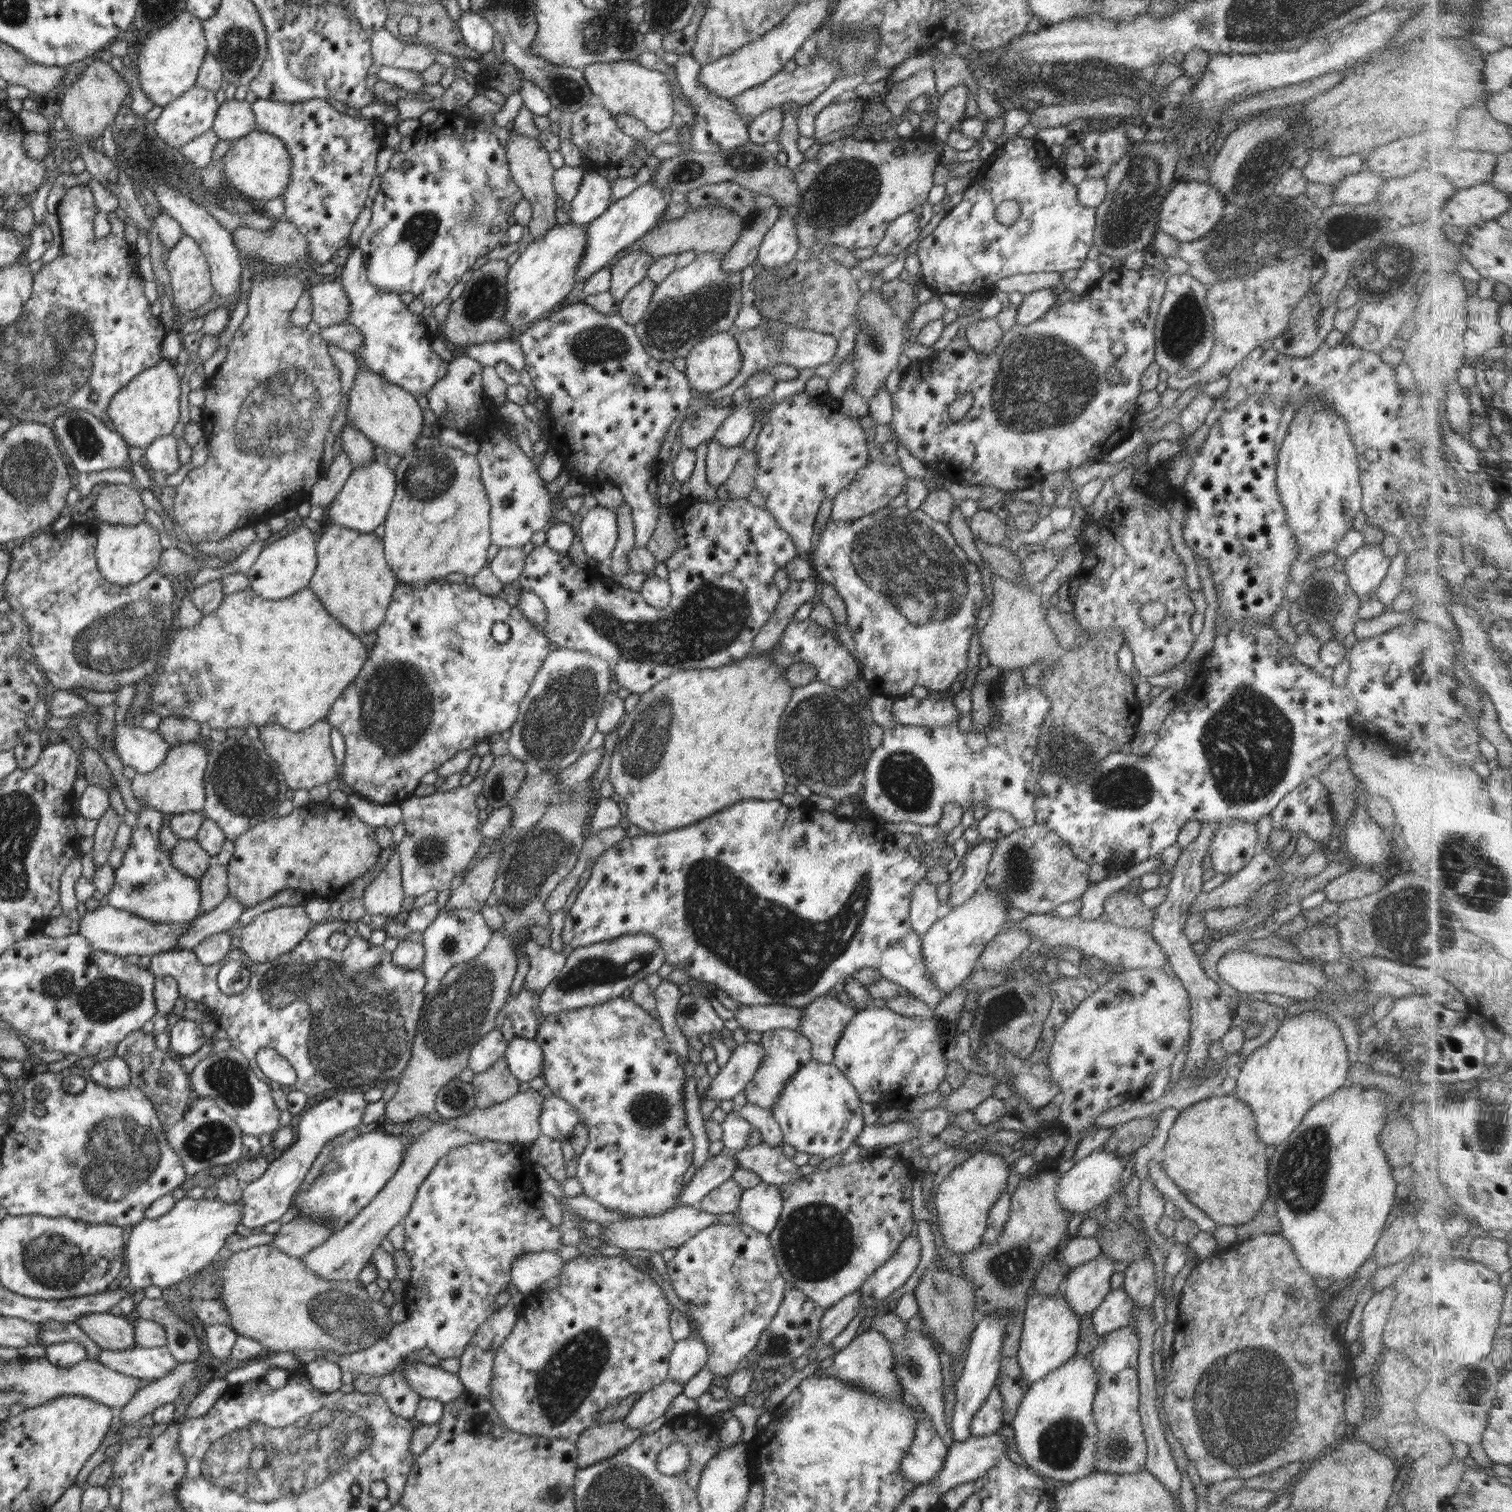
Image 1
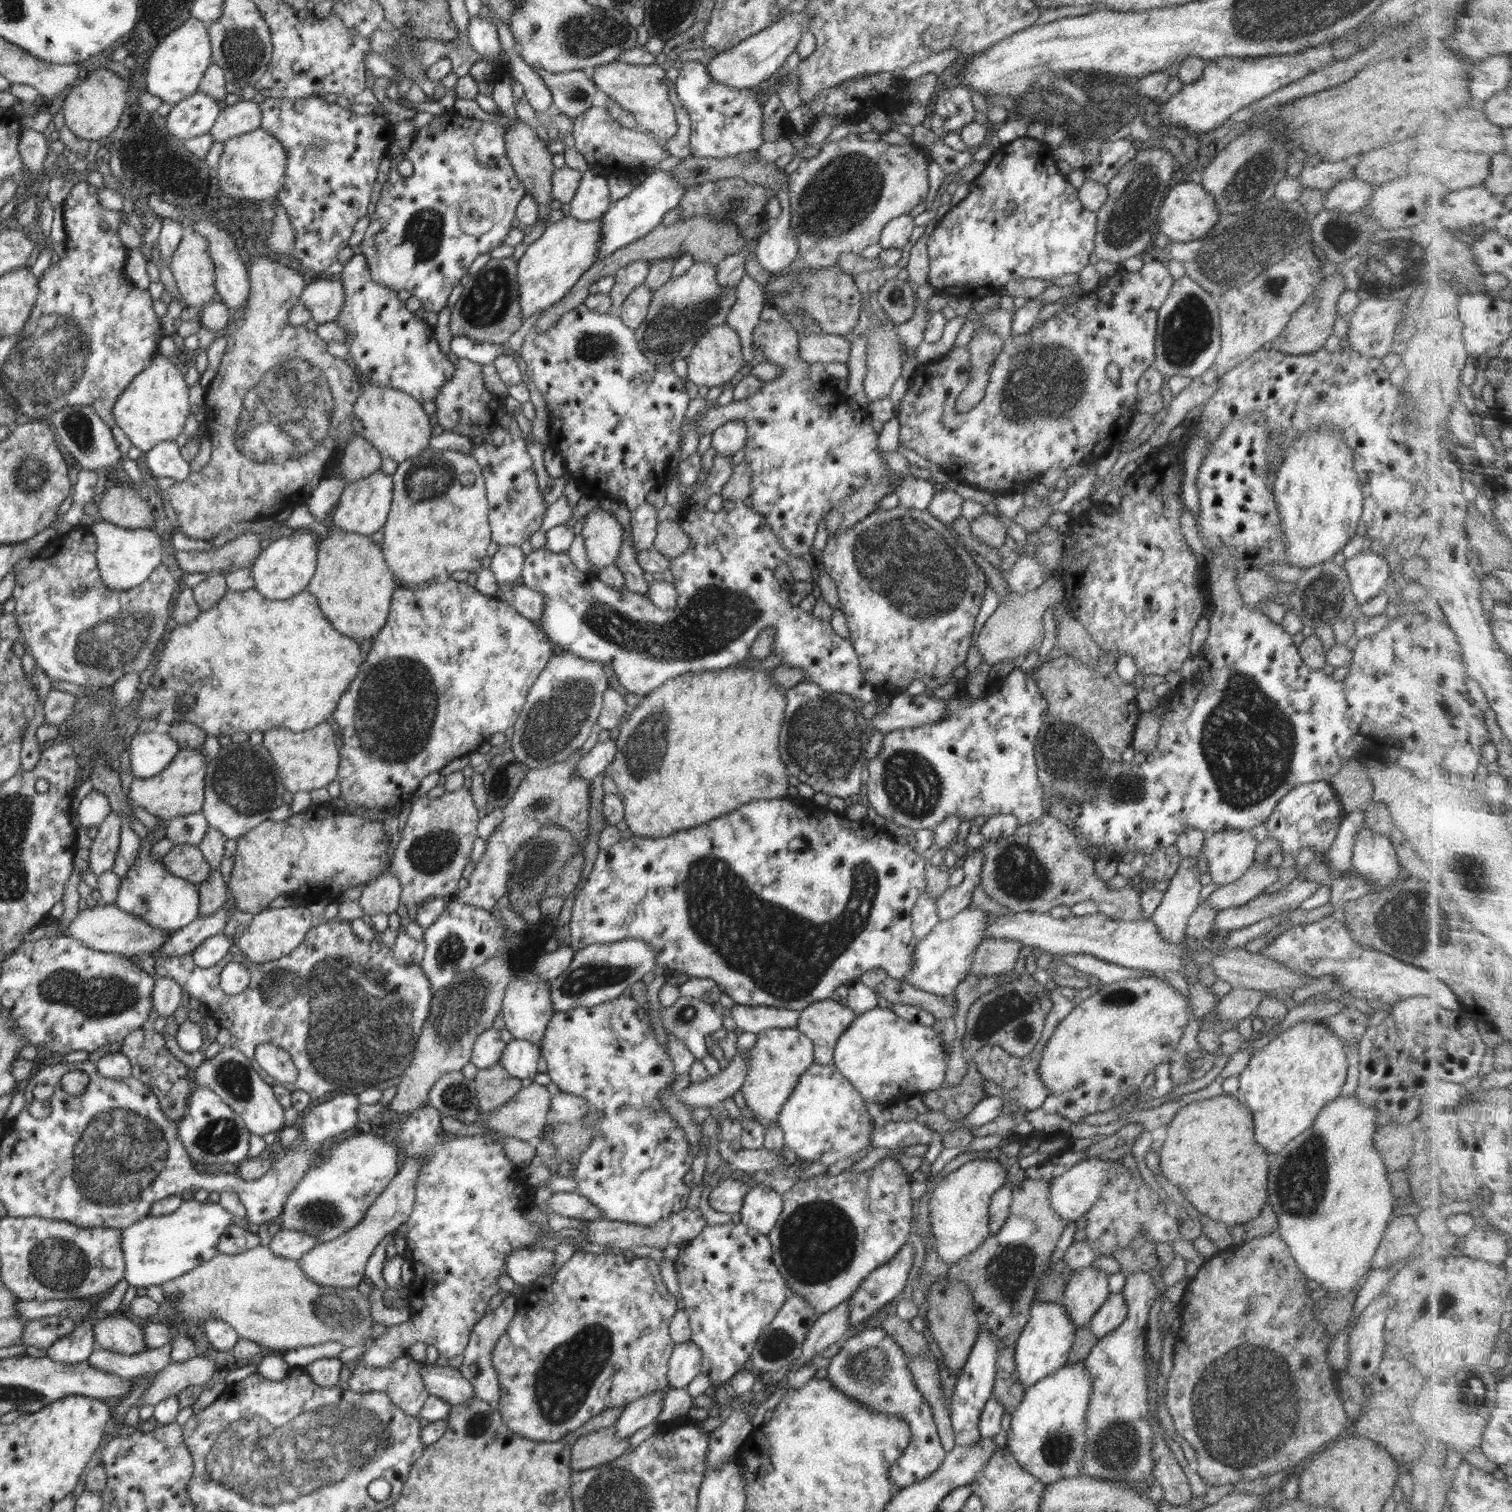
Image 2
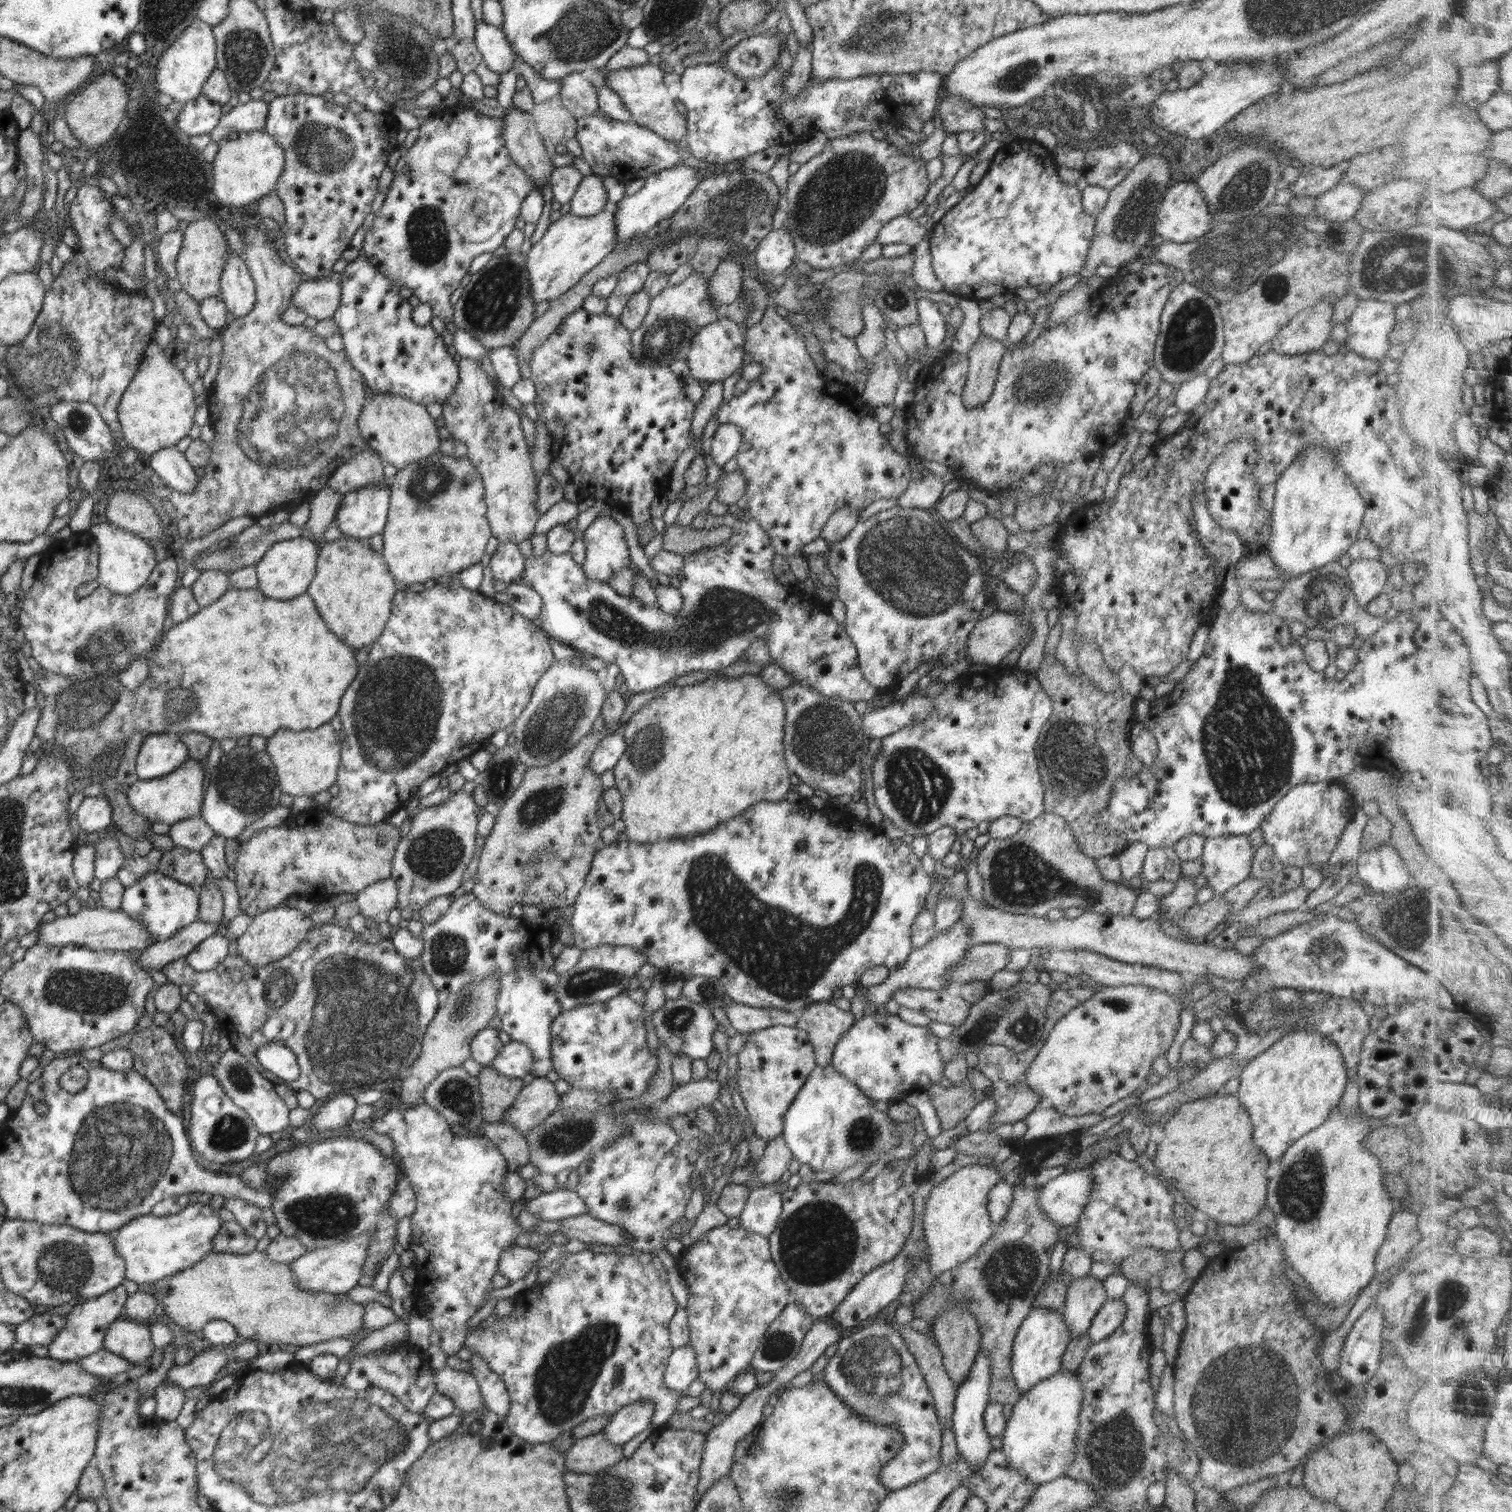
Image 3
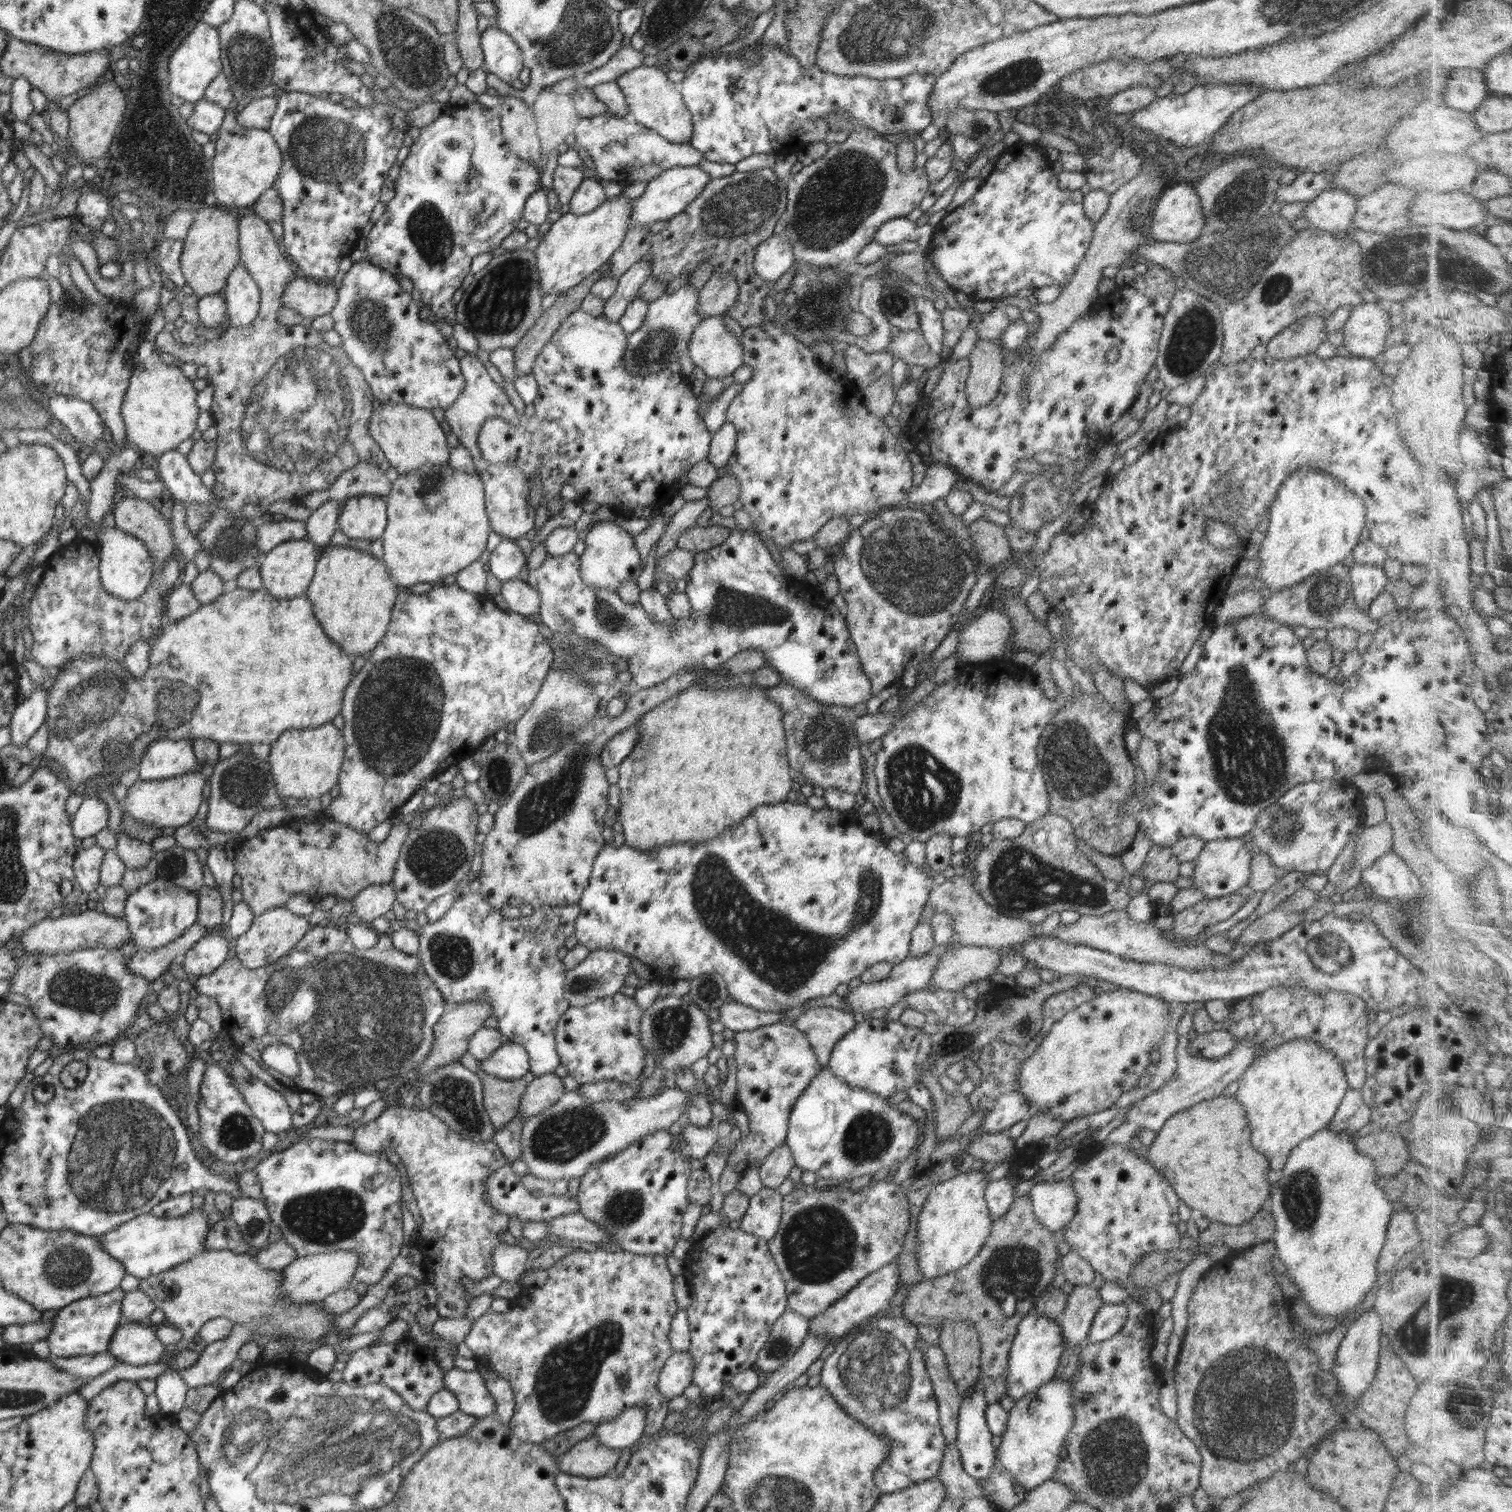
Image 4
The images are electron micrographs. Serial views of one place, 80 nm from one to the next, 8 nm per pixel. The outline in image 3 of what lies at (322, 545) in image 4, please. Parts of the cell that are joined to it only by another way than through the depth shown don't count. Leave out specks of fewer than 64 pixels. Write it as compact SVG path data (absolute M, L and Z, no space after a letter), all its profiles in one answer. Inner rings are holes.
M324 485L310 503L310 519L306 524L309 535L316 541L324 540L324 533L334 522L342 495L330 485Z

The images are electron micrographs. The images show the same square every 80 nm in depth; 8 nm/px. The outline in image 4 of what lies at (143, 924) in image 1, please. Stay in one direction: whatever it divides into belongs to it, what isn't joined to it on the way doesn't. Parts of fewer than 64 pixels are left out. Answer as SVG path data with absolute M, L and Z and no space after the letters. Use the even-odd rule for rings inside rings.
M88 909L85 912L81 912L78 915L61 915L58 918L44 917L42 920L39 920L34 926L27 928L24 932L21 932L19 936L15 936L18 939L17 948L23 948L26 950L26 955L39 955L44 952L49 955L54 953L59 953L62 951L72 952L78 949L88 949L88 948L118 948L120 949L123 944L131 942L131 934L128 928L128 923L123 918L118 918L115 916L110 916L109 914L104 913L102 910L91 910Z

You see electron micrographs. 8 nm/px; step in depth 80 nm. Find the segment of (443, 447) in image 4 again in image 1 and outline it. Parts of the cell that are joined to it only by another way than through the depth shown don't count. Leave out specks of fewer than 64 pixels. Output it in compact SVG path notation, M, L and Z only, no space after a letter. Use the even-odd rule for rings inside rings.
M361 366L349 392L346 423L360 429L375 445L386 448L388 455L395 454L398 459L408 448L415 449L414 442L422 436L424 417L414 395Z

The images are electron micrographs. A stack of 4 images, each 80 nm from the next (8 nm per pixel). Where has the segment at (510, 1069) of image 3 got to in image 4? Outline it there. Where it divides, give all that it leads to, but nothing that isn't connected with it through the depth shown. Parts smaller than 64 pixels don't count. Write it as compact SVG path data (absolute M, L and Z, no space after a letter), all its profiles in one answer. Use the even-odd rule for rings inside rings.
M504 1043L490 1056L478 1062L480 1075L488 1074L499 1079L519 1079L529 1072L530 1058L523 1046Z

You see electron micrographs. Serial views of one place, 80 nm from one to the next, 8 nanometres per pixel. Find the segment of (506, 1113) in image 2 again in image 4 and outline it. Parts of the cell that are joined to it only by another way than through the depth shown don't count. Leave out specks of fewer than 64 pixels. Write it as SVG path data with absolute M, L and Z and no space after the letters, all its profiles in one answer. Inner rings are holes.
M549 1073L535 1077L527 1083L518 1113L521 1112L526 1120L526 1118L536 1116L539 1112L550 1108L550 1105L565 1093L562 1079L554 1073Z

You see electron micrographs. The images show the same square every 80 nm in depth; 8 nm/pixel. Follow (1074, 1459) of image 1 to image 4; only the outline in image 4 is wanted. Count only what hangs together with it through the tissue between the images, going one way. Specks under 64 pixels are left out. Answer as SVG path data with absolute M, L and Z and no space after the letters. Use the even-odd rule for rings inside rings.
M1052 1378L1015 1401L1009 1412L1007 1427L997 1450L998 1458L1013 1482L1026 1491L1038 1488L1054 1477L1064 1453L1066 1437L1074 1424L1072 1389L1069 1380Z

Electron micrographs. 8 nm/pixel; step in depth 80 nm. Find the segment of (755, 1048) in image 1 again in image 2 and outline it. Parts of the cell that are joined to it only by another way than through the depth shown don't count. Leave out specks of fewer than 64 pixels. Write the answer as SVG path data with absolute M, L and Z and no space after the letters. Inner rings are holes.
M739 1051L732 1062L715 1076L701 1083L691 1082L679 1096L685 1108L718 1107L741 1090L748 1069L748 1051Z

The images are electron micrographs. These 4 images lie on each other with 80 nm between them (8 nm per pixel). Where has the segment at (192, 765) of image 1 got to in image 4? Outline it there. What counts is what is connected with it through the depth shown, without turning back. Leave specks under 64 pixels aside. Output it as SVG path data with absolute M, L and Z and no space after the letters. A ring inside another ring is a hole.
M189 772L170 778L142 780L138 779L130 786L128 795L120 805L134 820L156 828L181 827L197 821L198 807L202 804L202 792L206 781L202 773Z

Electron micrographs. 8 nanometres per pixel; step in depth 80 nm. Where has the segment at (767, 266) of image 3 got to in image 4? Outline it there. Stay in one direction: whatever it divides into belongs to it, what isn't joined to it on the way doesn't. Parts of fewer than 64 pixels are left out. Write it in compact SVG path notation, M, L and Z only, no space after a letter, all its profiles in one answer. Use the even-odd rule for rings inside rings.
M772 234L756 247L753 267L762 280L772 285L796 262L790 241L783 234Z

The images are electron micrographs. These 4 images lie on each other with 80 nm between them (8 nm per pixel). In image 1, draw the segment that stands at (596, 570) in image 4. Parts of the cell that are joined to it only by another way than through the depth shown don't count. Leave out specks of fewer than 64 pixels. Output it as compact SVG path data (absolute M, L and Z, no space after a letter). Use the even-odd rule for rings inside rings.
M599 504L595 508L584 511L584 516L577 521L579 525L579 536L584 545L584 551L594 566L611 558L616 542L618 541L618 522L617 515Z

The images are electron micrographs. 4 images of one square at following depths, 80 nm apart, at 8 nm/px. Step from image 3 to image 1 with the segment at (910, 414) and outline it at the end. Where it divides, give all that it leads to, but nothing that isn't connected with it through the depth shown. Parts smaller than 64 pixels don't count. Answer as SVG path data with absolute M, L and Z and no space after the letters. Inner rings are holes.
M1119 262L1111 271L1103 273L1102 278L1092 288L1086 289L1079 295L1074 293L1070 300L1053 305L1036 322L1012 326L1008 332L1003 334L997 347L987 355L977 353L968 343L968 339L956 336L943 351L935 353L932 357L912 360L899 381L898 392L891 394L893 410L891 426L893 426L899 444L904 445L906 450L918 460L929 464L937 472L943 472L942 476L946 478L946 481L956 480L956 472L958 472L958 480L962 483L981 484L986 488L994 486L1004 492L1032 488L1036 482L1043 483L1047 473L1064 474L1068 469L1103 460L1106 454L1120 442L1124 442L1138 426L1140 412L1137 400L1141 393L1141 378L1150 364L1155 362L1155 323L1163 294L1166 292L1169 274L1164 269L1152 265L1144 265L1138 271L1129 270L1123 266L1122 262ZM1117 340L1121 340L1126 346L1126 351L1118 357L1112 355L1110 351L1112 343ZM965 392L971 392L974 402L963 419L954 420L949 415L949 406Z

